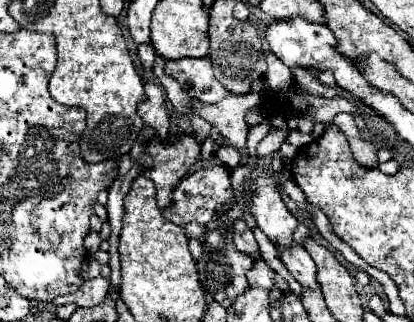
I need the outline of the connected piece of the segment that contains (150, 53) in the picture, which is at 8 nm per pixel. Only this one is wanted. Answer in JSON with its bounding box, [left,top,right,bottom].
[137,44,155,70]

